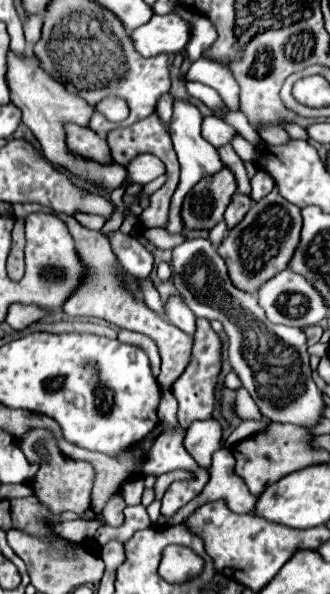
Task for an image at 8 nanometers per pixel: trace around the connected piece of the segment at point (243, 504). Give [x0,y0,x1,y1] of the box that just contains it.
[168,446,256,524]

